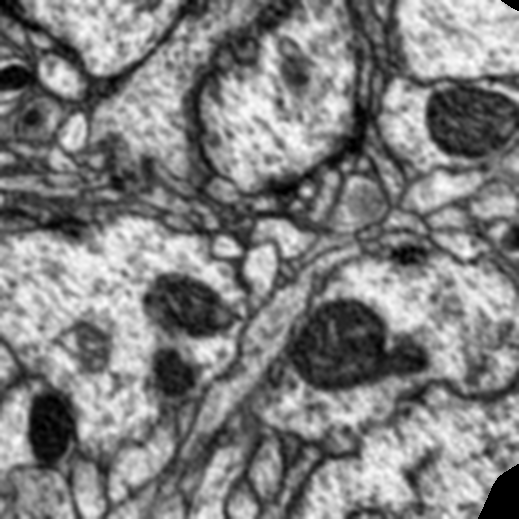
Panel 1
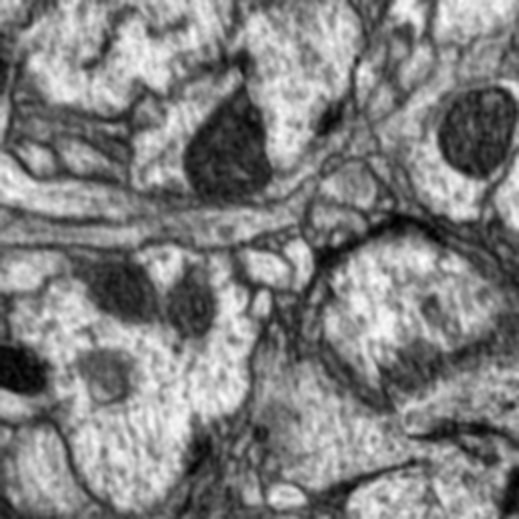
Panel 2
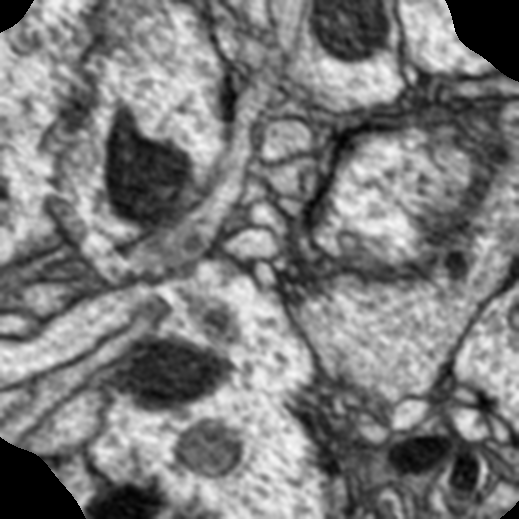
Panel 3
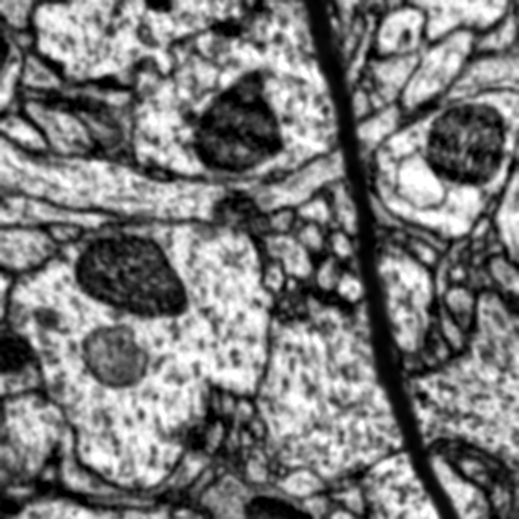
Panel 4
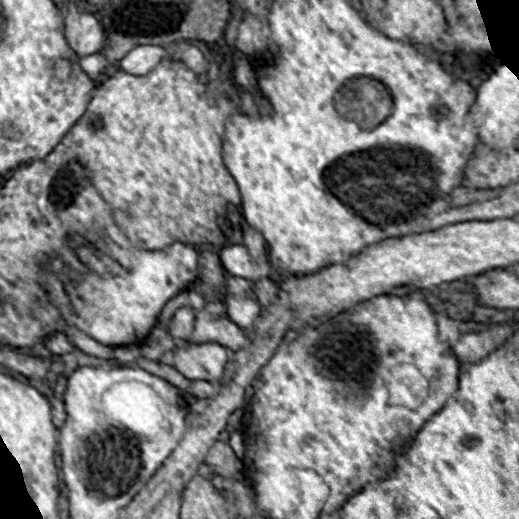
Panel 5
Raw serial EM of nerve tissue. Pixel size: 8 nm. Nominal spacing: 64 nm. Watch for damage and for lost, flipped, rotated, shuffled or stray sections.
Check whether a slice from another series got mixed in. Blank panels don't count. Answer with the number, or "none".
none

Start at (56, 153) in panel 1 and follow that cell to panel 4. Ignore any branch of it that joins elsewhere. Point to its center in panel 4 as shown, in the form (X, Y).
(257, 469)

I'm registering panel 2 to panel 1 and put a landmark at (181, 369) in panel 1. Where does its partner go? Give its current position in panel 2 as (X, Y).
(133, 285)

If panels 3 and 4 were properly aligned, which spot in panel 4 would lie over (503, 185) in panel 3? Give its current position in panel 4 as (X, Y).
(471, 377)

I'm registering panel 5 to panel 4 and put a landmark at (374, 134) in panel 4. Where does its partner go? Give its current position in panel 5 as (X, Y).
(189, 436)

